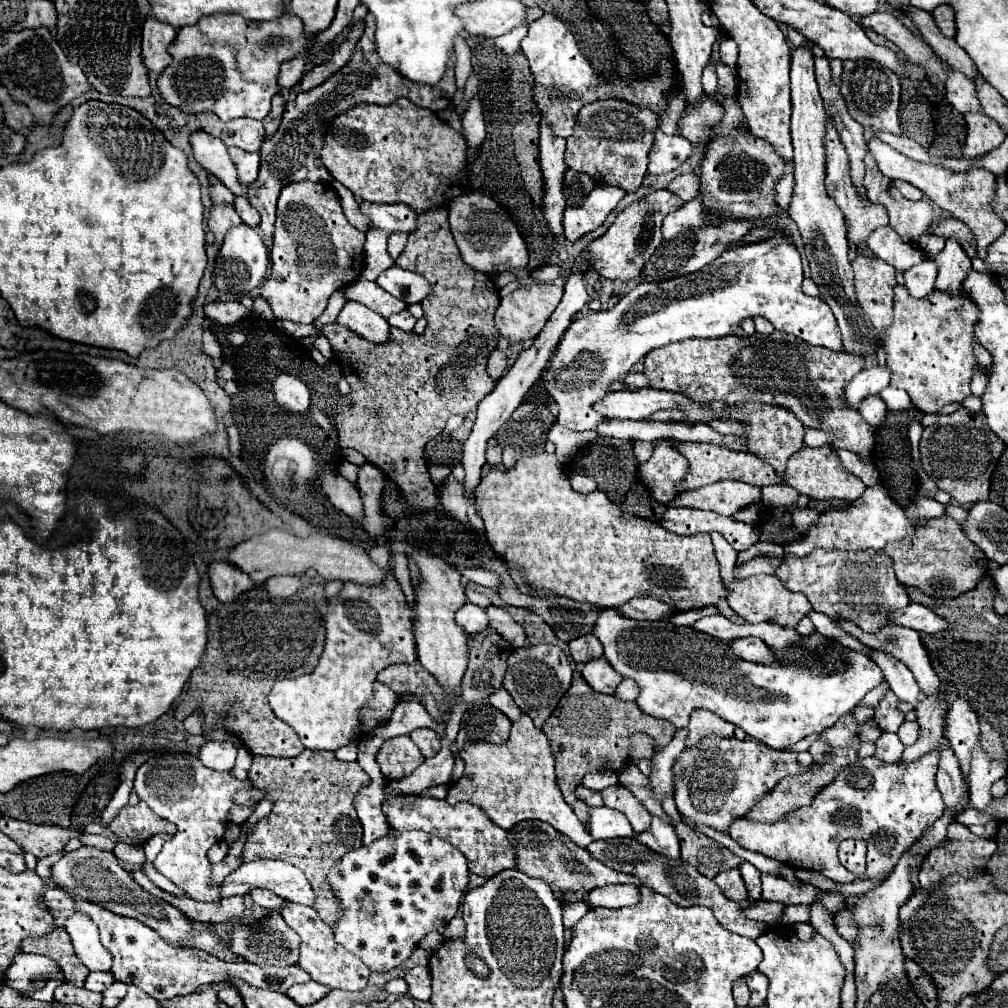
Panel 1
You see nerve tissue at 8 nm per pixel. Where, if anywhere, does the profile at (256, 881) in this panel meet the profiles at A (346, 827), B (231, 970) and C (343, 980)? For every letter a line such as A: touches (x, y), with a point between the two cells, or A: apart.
A: touches (295, 867)
B: apart
C: touches (299, 903)

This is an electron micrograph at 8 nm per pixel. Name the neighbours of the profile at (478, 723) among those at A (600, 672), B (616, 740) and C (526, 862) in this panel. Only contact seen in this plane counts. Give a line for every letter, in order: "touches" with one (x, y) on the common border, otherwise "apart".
A: apart
B: apart
C: apart

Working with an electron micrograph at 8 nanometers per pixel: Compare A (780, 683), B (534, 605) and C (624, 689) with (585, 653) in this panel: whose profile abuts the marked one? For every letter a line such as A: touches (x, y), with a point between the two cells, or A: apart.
A: touches (600, 642)
B: touches (580, 636)
C: apart

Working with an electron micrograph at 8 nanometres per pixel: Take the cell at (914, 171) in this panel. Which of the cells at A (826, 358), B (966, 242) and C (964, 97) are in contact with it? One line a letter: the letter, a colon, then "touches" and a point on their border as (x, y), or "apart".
A: apart
B: touches (970, 232)
C: apart

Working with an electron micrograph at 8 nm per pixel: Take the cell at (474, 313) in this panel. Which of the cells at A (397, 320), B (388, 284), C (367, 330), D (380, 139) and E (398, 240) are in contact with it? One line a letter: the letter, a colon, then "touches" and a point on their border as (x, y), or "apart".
A: touches (401, 329)
B: touches (419, 275)
C: touches (364, 337)
D: touches (433, 208)
E: touches (404, 247)

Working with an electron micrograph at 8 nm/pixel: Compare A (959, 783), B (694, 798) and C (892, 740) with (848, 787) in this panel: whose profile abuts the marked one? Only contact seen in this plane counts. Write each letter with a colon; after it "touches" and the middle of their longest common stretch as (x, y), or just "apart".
A: touches (936, 781)
B: touches (732, 821)
C: touches (884, 761)

